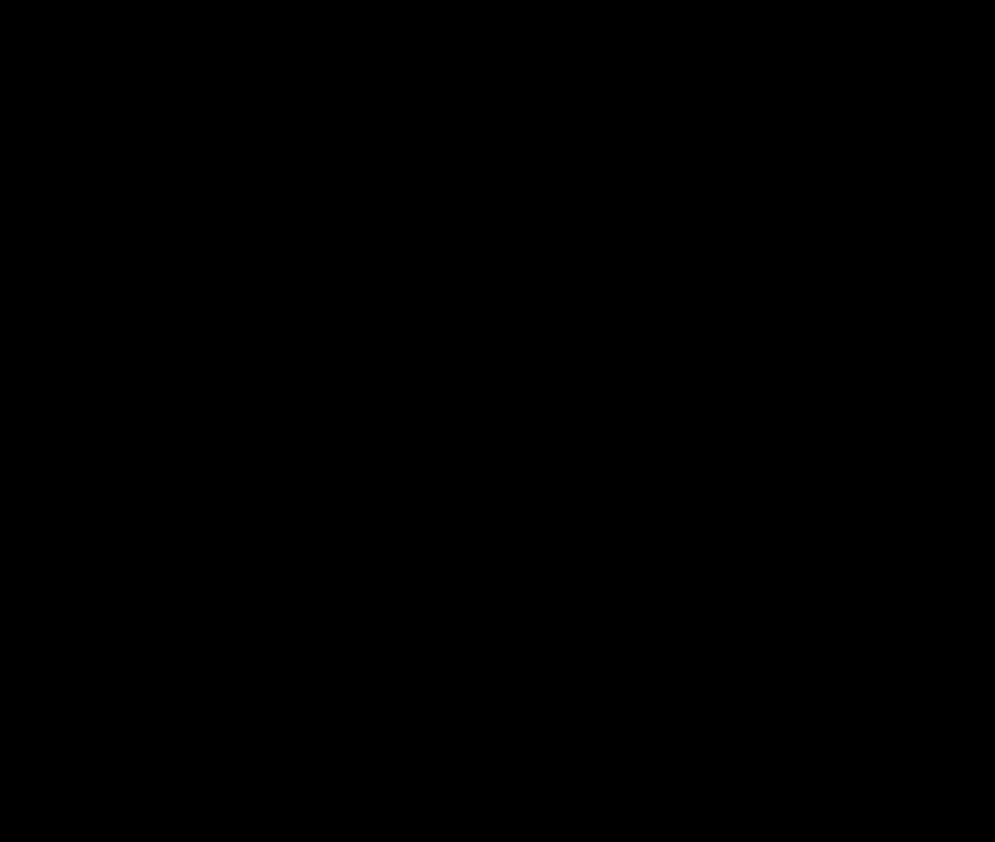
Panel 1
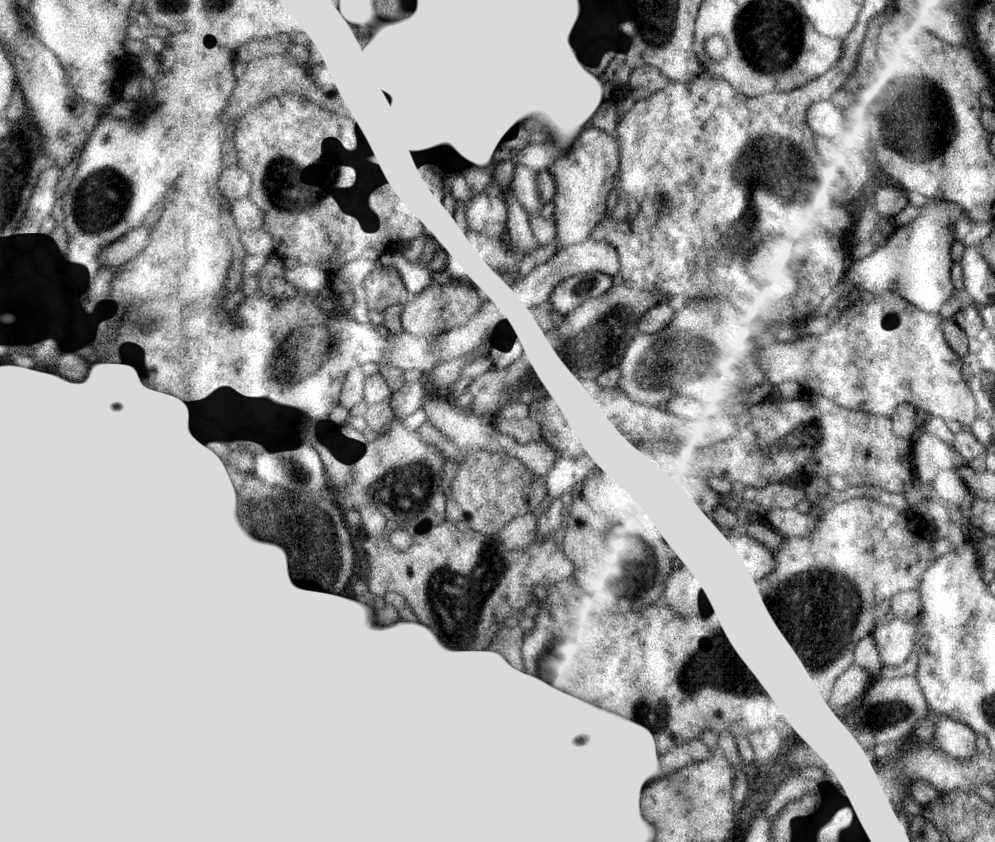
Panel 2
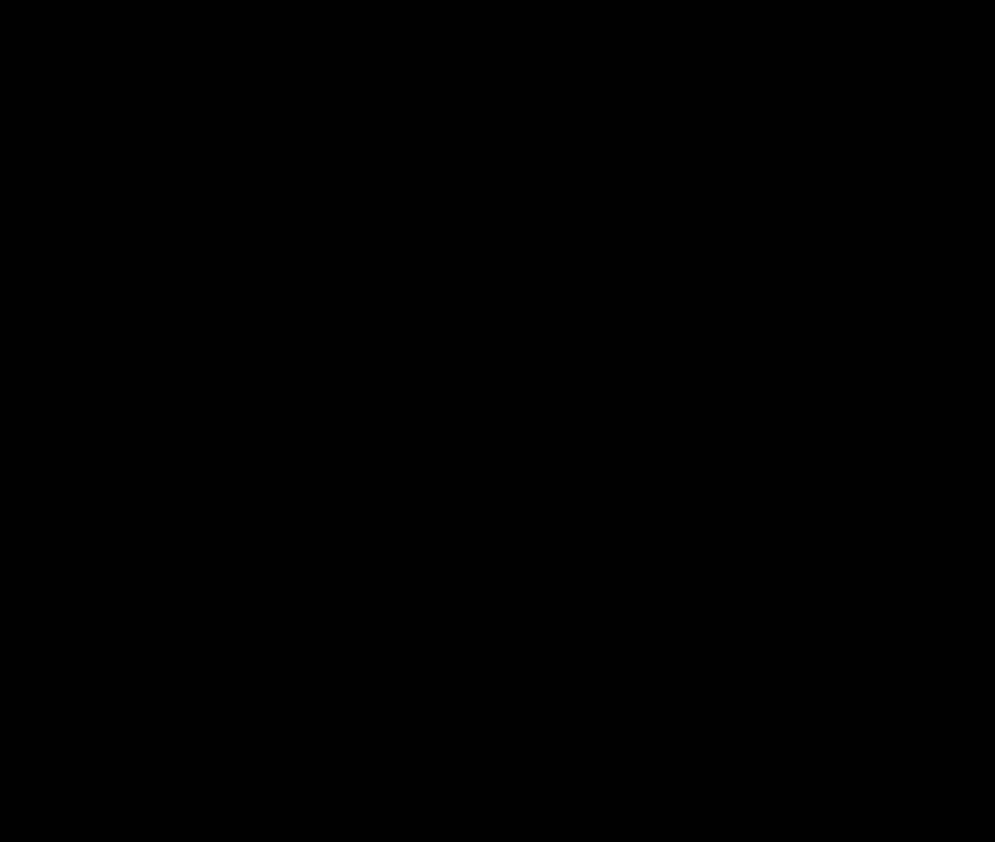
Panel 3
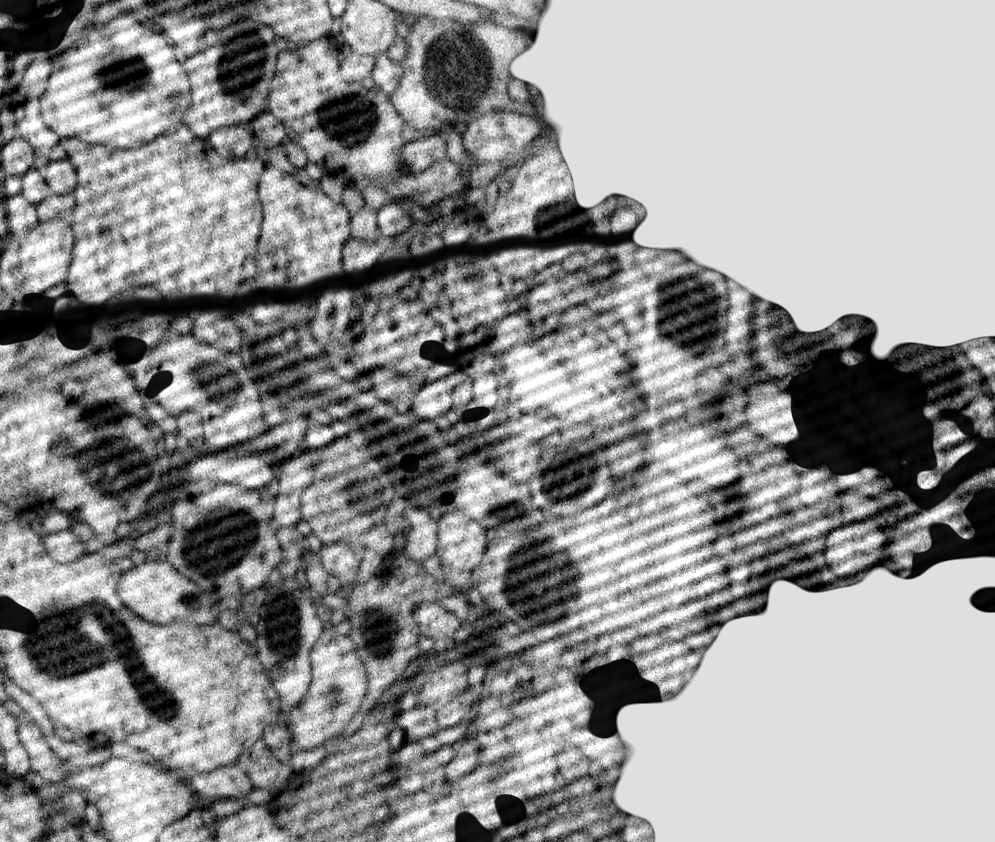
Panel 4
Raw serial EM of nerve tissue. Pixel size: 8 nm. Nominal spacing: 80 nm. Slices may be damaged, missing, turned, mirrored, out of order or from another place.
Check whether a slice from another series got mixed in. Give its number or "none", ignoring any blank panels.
none

